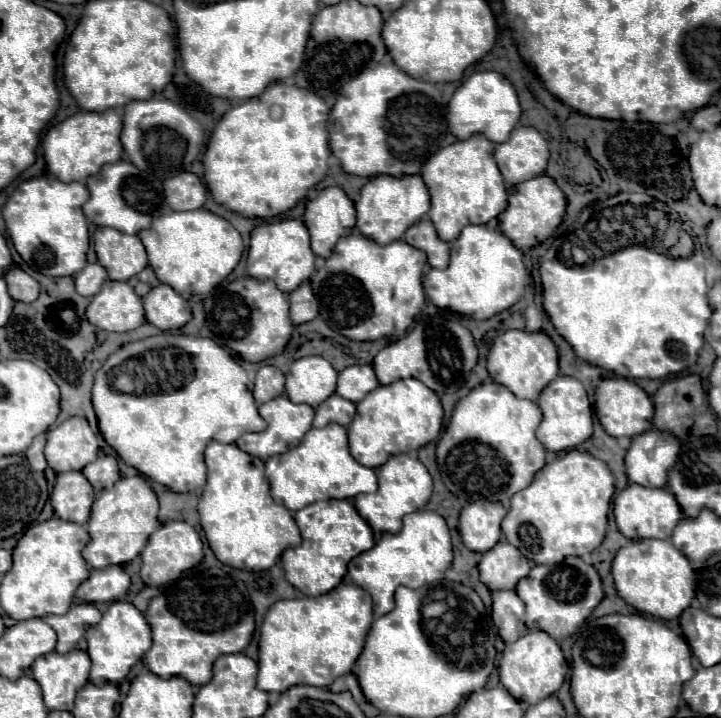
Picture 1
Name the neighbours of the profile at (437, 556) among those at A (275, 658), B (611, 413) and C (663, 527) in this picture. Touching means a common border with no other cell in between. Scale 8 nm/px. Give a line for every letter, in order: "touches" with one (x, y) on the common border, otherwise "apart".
A: touches (362, 588)
B: apart
C: apart

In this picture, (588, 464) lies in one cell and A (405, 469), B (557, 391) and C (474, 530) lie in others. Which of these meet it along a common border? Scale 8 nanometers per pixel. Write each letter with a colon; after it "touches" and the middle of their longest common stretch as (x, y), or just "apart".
A: apart
B: touches (567, 450)
C: touches (502, 521)

